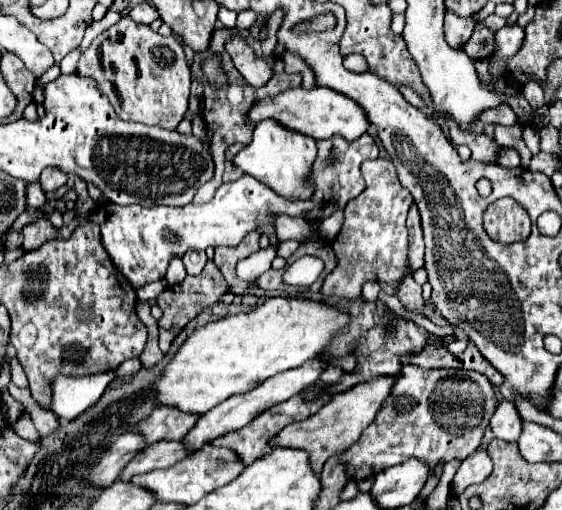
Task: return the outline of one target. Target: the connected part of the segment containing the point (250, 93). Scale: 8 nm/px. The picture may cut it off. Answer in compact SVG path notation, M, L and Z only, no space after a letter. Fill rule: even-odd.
M217 29L217 31L213 33L211 47L208 47L203 53L195 53L194 62L190 67L191 73L195 75L195 77L199 77L199 79L203 81L203 87L205 87L201 115L203 115L203 119L205 119L207 127L213 131L213 139L211 139L209 151L211 151L213 161L215 161L213 179L199 187L199 191L197 191L195 199L193 199L195 203L207 203L207 201L211 201L213 195L215 195L215 191L217 191L217 187L223 183L223 181L221 181L221 179L223 179L221 173L223 173L223 169L225 169L225 151L227 151L227 147L231 147L233 143L249 143L249 141L251 141L253 127L247 125L245 121L247 121L247 113L249 113L249 109L253 107L253 103L255 103L255 101L261 101L263 97L273 97L273 95L285 91L287 87L299 87L299 85L301 85L301 77L299 77L299 75L289 75L289 73L285 73L285 71L283 71L283 61L281 61L279 57L275 57L275 55L271 55L269 59L265 59L265 61L271 63L273 69L275 69L275 75L269 79L269 83L263 85L263 87L259 87L259 89L253 89L251 85L247 85L247 81L245 81L245 79L239 75L239 71L235 69L235 65L233 65L229 53L225 51L225 41L227 41L229 37L231 37L231 29ZM210 55L219 55L219 57L221 57L221 69L223 69L225 75L227 75L227 83L225 83L223 87L213 87L213 85L209 85L209 83L203 79L203 77L205 77L205 73L203 73L203 63L205 63L205 59Z

